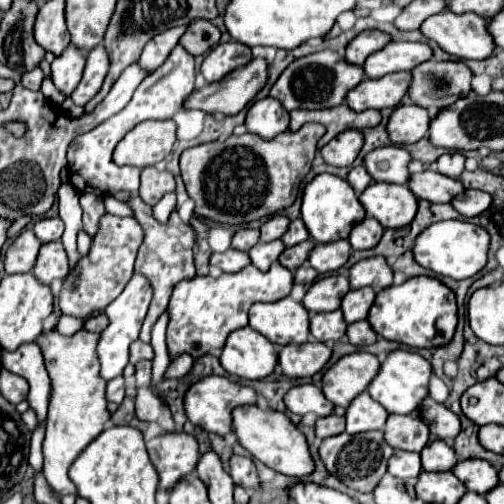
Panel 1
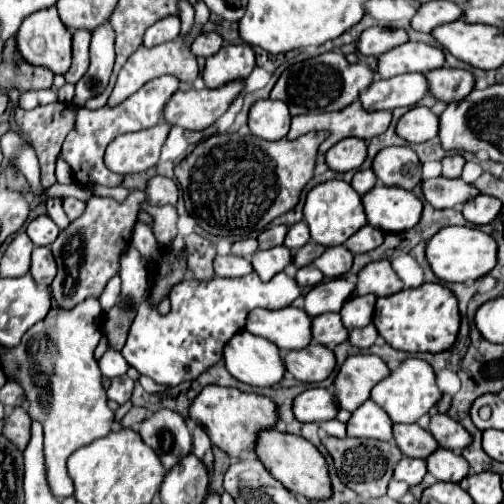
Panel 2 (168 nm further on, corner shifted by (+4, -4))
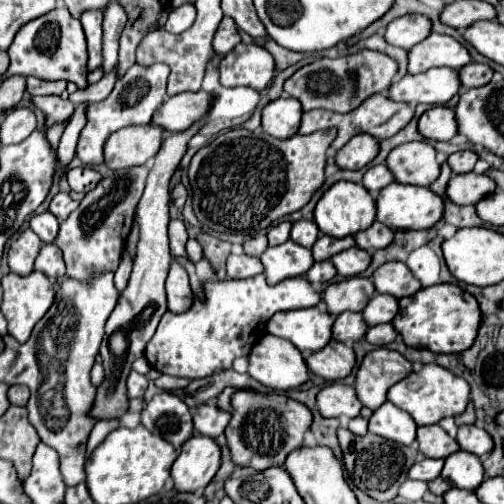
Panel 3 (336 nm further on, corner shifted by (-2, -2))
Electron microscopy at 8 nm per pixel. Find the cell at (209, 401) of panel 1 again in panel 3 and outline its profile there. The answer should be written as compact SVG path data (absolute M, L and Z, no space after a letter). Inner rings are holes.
M224 390L218 396L220 408L232 414L226 426L226 440L232 452L232 460L238 466L250 466L254 470L266 470L282 466L288 452L304 446L304 434L312 426L312 412L304 404L284 394L260 394L254 390Z

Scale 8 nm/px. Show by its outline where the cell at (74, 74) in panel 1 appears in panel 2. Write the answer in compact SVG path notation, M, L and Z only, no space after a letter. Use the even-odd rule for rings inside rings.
M78 30L72 34L72 66L64 74L64 80L68 84L76 84L88 70L88 46L90 46L88 30Z

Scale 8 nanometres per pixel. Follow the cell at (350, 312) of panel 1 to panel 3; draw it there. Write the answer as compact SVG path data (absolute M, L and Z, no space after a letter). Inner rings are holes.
M378 294L368 302L368 306L364 308L362 314L370 326L376 326L382 322L392 322L398 312L400 312L400 306L398 306L398 300L394 296Z

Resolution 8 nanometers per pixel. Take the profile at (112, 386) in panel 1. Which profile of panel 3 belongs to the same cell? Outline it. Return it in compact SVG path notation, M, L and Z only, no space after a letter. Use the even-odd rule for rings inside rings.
M130 372L128 376L128 396L130 398L142 398L142 394L148 388L148 376L142 376L138 372Z

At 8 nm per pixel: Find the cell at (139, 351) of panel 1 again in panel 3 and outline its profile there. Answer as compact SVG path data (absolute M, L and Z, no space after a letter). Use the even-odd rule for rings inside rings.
M264 274L244 280L206 282L206 302L194 300L192 308L184 314L166 312L160 326L146 348L146 358L152 368L162 374L182 378L204 378L220 370L232 368L234 358L248 356L254 344L262 338L264 324L276 312L310 308L322 302L322 294L316 292L304 276L288 278L276 286L268 286Z

